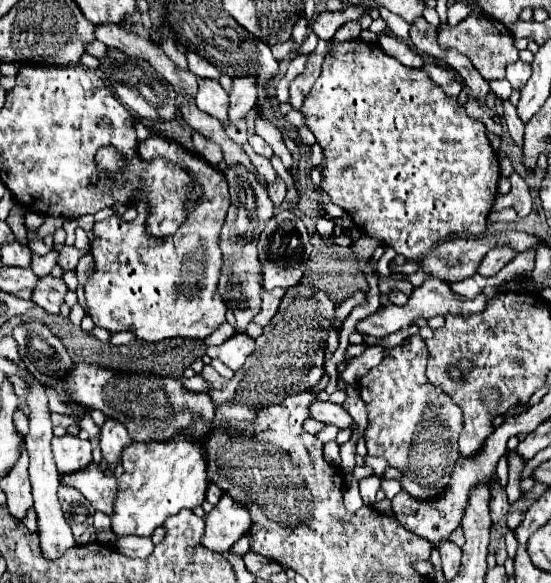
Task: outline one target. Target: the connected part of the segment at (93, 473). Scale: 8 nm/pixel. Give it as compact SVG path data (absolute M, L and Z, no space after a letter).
M90 464L86 470L64 474L62 482L80 490L96 510L106 516L114 514L114 494L116 494L116 478L106 476L96 464Z

